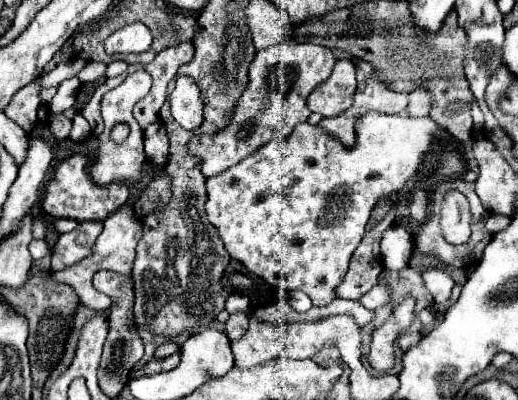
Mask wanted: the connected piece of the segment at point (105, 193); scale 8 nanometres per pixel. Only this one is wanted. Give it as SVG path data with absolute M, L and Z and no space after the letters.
M90 155L86 157L68 157L64 159L58 169L54 171L52 181L46 187L44 199L42 199L42 209L52 215L52 217L68 217L68 219L76 219L76 221L86 221L86 219L94 219L94 221L104 221L110 213L114 213L116 209L120 209L126 199L128 199L128 187L126 185L106 185L100 187L94 181L90 181L90 175L86 173L86 161L90 161Z

